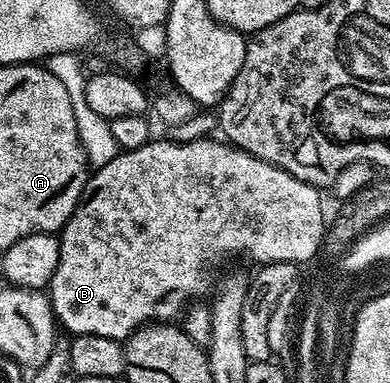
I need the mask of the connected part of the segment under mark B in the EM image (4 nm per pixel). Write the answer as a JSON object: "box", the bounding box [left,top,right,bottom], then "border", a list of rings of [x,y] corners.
{"box":[46,138,326,342],"border":[[[153,138],[138,150],[121,151],[113,160],[106,162],[106,166],[95,169],[89,175],[88,185],[84,188],[83,196],[80,197],[80,205],[72,211],[72,217],[64,223],[59,233],[58,270],[54,270],[52,283],[46,289],[52,302],[52,315],[56,317],[63,331],[65,328],[66,331],[72,332],[73,337],[101,336],[123,342],[146,324],[175,321],[193,301],[204,298],[212,288],[212,271],[215,270],[216,263],[226,259],[227,256],[245,256],[246,259],[253,260],[253,265],[256,266],[299,265],[300,260],[308,260],[316,251],[321,251],[326,235],[324,204],[320,201],[321,189],[315,184],[307,184],[294,178],[286,170],[270,162],[254,158],[241,148],[233,148],[223,139],[212,139],[216,138],[201,138],[179,144],[175,138],[168,138],[168,140]]]}

